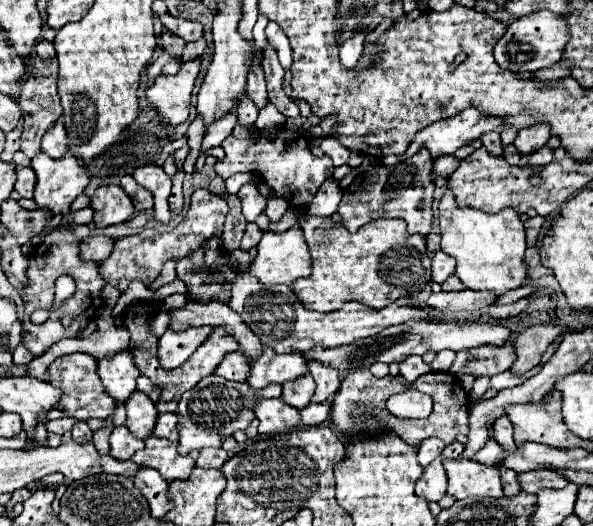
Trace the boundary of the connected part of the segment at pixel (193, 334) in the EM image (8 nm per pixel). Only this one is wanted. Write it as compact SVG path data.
M190 327L180 333L168 329L158 341L158 361L162 369L172 371L180 367L206 341L210 331L212 327Z

